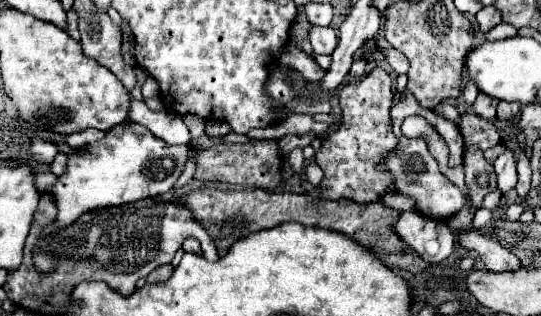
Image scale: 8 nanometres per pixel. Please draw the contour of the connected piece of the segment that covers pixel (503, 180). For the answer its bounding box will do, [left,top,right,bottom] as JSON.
[494,150,516,192]

